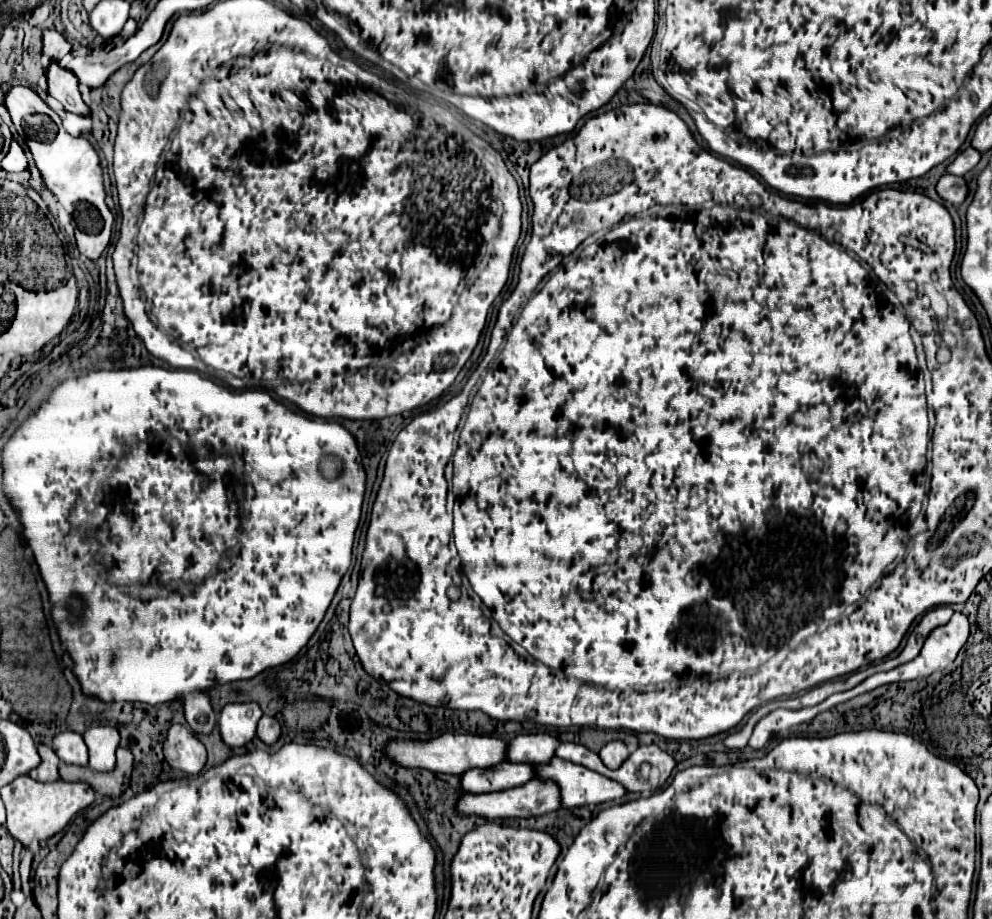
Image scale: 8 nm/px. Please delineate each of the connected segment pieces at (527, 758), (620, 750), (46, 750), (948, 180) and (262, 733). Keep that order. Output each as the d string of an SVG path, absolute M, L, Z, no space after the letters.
M547 733L517 735L507 743L505 761L509 763L547 763L553 757L557 739Z
M611 741L599 751L599 757L609 769L617 769L629 757L629 749L623 741Z
M39 745L39 755L43 761L39 767L29 771L29 775L37 781L57 781L59 779L59 757L47 745Z
M945 173L945 175L939 179L939 183L937 183L937 193L939 193L945 201L949 201L951 205L959 207L959 205L967 199L967 195L969 195L969 187L967 187L967 183L965 183L963 177Z
M263 715L257 727L257 737L265 743L265 745L275 745L277 739L281 737L281 725L277 719Z

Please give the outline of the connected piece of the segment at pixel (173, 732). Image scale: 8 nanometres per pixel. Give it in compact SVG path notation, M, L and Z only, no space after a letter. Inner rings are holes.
M173 725L169 729L163 751L167 763L185 775L199 775L207 763L203 743L183 725Z

